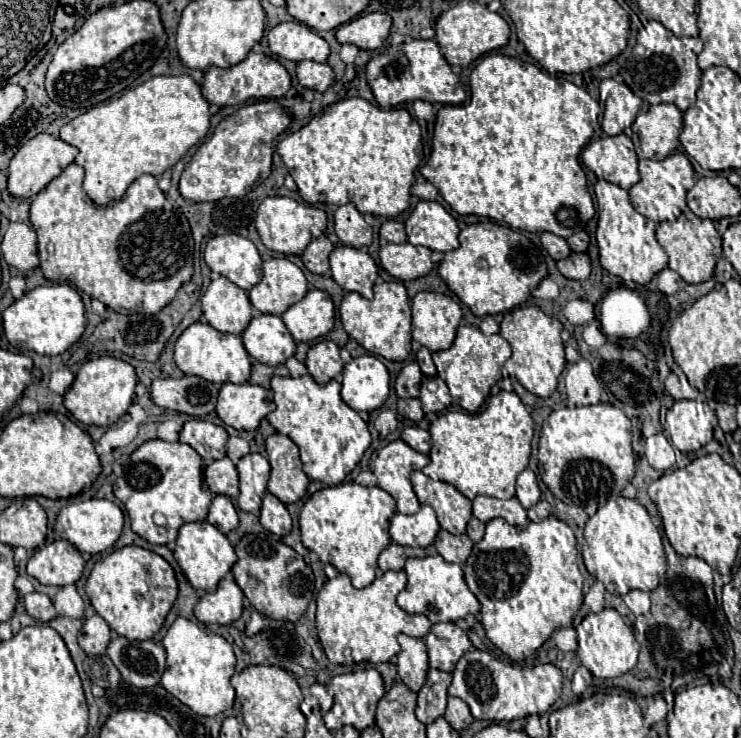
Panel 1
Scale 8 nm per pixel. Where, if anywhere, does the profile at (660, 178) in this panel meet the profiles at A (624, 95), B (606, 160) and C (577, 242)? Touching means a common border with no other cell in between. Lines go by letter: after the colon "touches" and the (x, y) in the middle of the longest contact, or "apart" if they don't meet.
A: apart
B: touches (639, 175)
C: apart

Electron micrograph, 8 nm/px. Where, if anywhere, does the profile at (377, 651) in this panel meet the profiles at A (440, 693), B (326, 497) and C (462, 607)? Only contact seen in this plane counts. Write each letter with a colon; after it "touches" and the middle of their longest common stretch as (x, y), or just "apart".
A: apart
B: touches (355, 586)
C: touches (405, 610)

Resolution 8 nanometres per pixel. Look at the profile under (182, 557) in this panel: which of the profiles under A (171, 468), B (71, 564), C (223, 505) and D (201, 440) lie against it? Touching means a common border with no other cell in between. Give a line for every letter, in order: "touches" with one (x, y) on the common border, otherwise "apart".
A: touches (182, 525)
B: apart
C: touches (215, 526)
D: apart

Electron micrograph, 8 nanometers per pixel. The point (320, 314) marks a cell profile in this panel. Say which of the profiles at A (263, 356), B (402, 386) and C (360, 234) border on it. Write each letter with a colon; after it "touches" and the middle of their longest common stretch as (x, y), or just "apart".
A: touches (287, 329)
B: apart
C: apart

